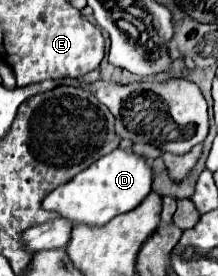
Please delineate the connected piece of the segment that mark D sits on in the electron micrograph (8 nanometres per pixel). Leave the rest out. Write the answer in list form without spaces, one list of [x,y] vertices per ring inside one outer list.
[[[114,149],[100,157],[92,167],[80,171],[72,181],[60,185],[44,199],[44,209],[56,211],[60,217],[68,217],[74,223],[106,225],[112,217],[132,211],[152,191],[152,165],[146,157],[126,149]]]

